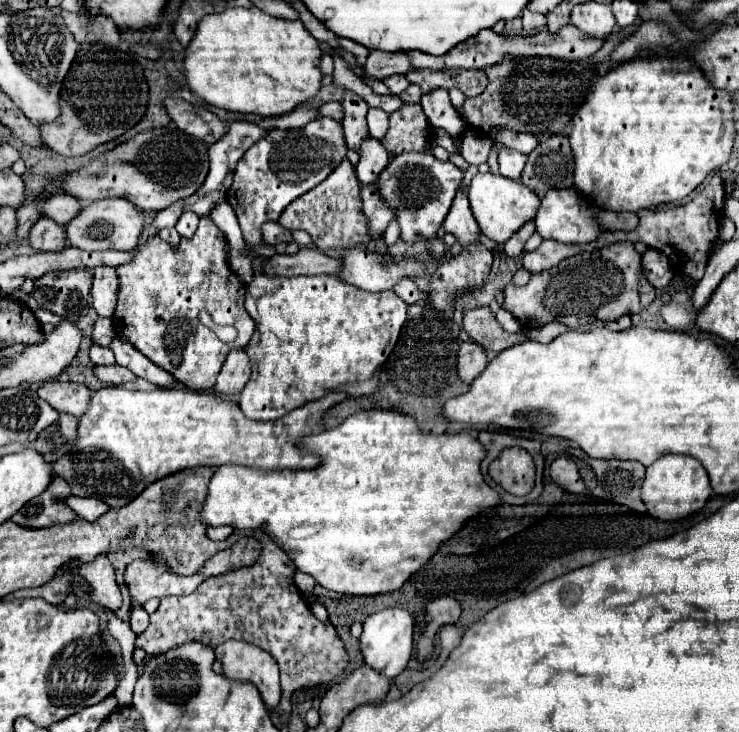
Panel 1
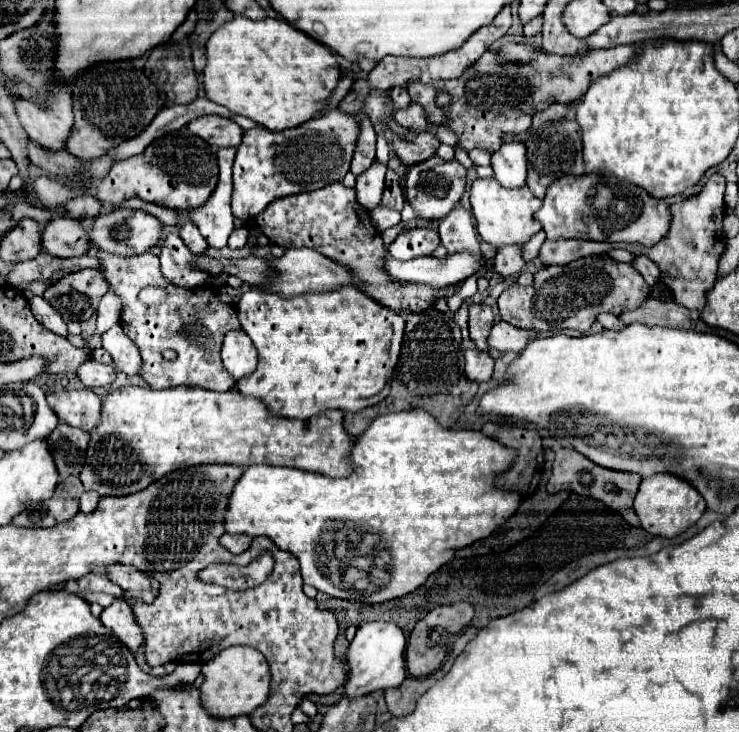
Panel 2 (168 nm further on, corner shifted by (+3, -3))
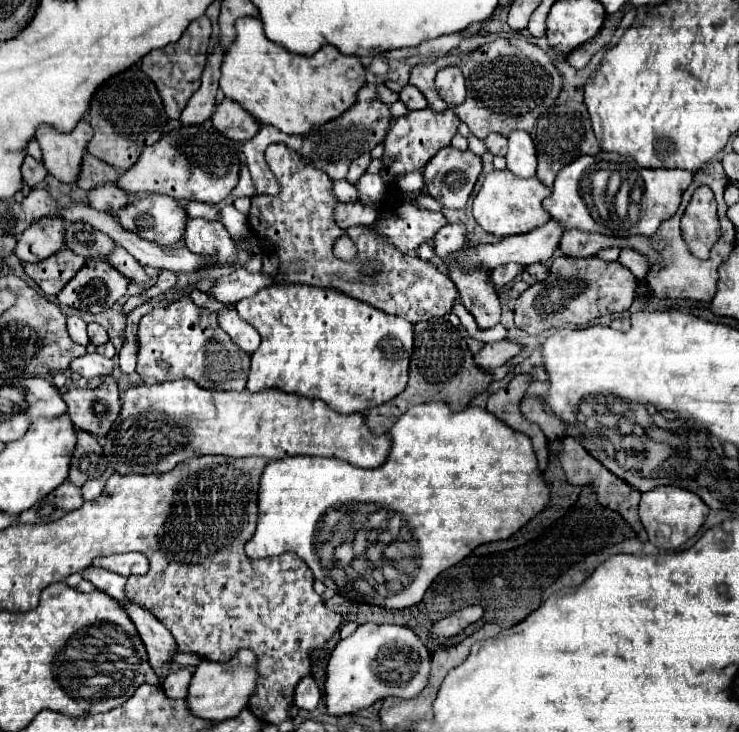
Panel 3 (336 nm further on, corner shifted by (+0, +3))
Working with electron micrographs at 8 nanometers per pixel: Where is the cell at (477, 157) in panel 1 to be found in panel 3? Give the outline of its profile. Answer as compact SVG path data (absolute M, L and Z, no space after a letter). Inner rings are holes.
M490 133L486 139L484 139L484 145L486 149L492 153L492 155L506 155L506 135L498 135L498 133Z

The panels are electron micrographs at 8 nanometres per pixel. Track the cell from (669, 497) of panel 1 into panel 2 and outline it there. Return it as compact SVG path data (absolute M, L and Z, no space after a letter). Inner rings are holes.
M657 473L651 479L643 479L639 493L635 497L635 513L641 521L641 527L655 537L673 539L681 535L687 527L699 521L703 511L705 511L703 497L689 483L667 473Z

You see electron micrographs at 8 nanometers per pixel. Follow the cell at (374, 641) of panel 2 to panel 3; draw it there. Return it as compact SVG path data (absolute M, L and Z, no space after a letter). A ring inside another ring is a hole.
M364 623L348 637L342 639L330 655L326 671L326 707L330 715L348 715L358 709L370 707L378 699L390 695L400 699L416 697L430 671L430 653L426 645L402 625L376 625Z

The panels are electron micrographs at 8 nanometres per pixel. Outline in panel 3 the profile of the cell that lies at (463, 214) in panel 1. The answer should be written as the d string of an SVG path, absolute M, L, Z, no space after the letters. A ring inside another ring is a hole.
M448 223L432 239L436 255L438 257L444 257L448 253L454 253L454 251L462 249L464 243L466 243L466 235L468 235L468 229L466 229L464 223Z

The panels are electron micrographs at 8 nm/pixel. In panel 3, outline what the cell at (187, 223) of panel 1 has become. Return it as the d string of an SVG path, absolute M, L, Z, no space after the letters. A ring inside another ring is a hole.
M190 219L186 223L184 243L192 253L214 255L218 265L226 265L234 261L234 241L226 233L220 221L206 221L206 219Z

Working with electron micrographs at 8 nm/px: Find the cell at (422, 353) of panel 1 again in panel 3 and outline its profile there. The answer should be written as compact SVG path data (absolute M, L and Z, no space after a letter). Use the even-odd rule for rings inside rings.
M434 317L434 321L420 321L414 325L414 353L410 359L410 379L406 389L392 401L366 411L364 423L372 433L384 435L398 415L418 403L444 401L452 411L462 411L474 395L486 391L490 381L492 375L476 367L464 337L446 317Z

